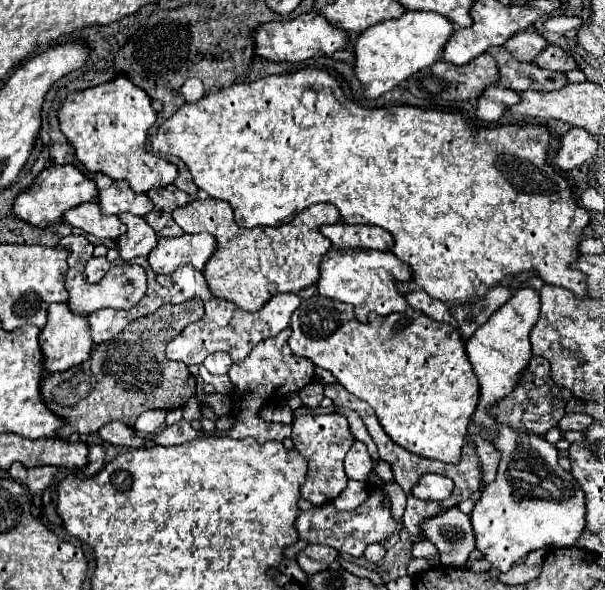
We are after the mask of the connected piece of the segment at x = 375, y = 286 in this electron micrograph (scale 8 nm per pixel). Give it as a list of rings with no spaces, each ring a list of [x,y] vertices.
[[[330,248],[330,252],[322,256],[320,278],[316,282],[316,288],[326,298],[352,304],[356,320],[366,322],[370,312],[386,316],[392,312],[402,312],[402,308],[408,308],[404,296],[396,290],[396,280],[410,280],[410,276],[410,268],[404,262],[400,262],[392,252]]]

